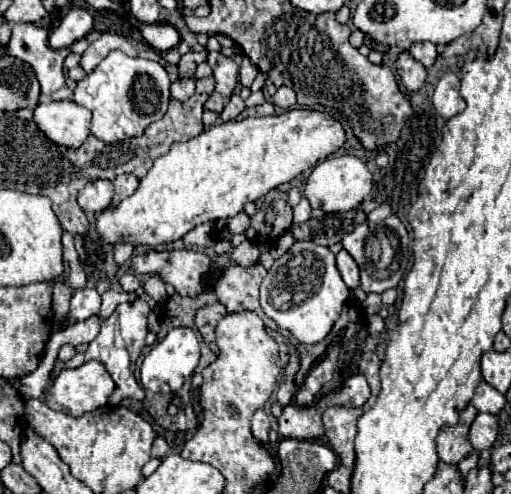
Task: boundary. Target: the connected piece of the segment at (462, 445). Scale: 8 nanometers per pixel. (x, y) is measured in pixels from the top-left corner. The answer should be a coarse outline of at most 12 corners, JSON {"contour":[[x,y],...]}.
{"contour":[[472,404],[460,422],[438,434],[442,462],[458,464],[474,450],[466,436],[478,410]]}

